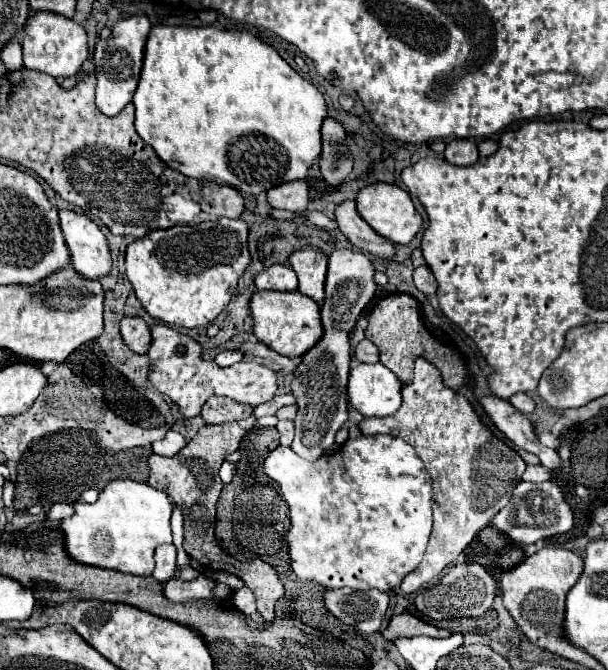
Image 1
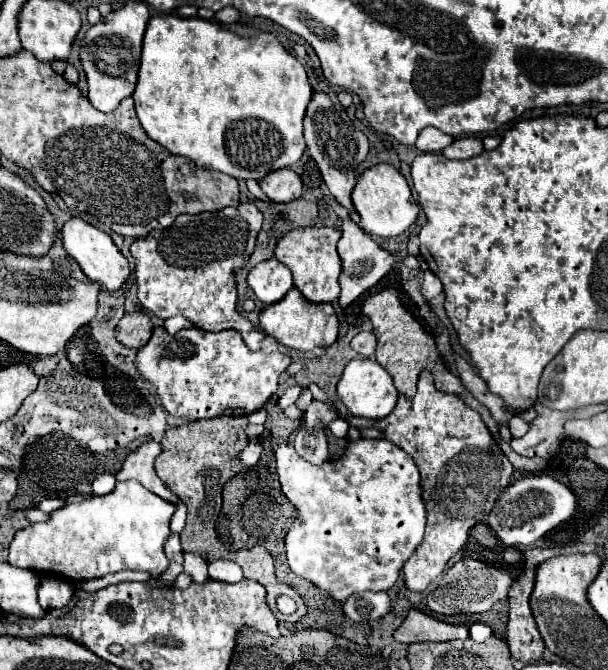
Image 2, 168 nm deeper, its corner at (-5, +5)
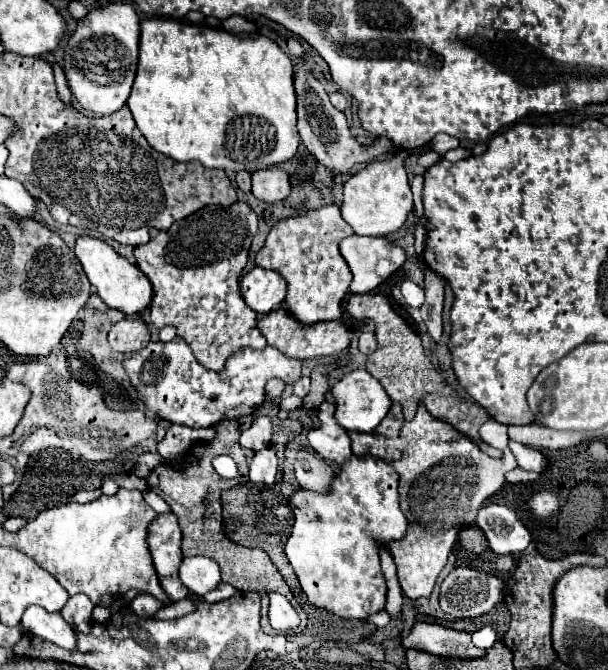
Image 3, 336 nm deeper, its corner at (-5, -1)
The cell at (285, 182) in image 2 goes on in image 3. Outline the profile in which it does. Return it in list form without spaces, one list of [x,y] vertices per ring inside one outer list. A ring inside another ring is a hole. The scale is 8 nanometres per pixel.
[[[282,168],[252,174],[252,194],[262,202],[282,202],[290,196],[290,178]]]

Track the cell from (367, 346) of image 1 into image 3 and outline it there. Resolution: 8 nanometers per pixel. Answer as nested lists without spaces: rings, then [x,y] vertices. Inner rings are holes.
[[[362,332],[360,340],[358,340],[358,350],[366,356],[372,354],[376,350],[376,336],[372,332]]]

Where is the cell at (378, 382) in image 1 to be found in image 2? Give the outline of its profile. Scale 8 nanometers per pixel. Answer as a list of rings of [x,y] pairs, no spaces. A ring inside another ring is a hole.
[[[354,358],[346,364],[344,374],[336,386],[336,394],[340,396],[340,400],[344,402],[344,406],[348,408],[348,412],[352,416],[360,416],[360,418],[384,418],[386,414],[390,414],[396,406],[398,400],[398,392],[392,384],[390,374],[378,366],[378,362],[374,358]]]

